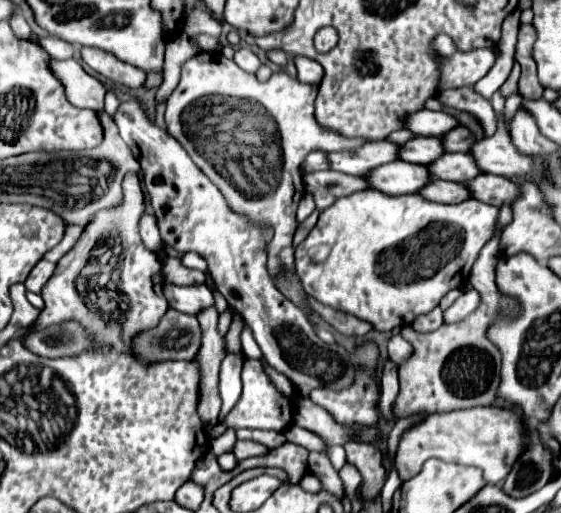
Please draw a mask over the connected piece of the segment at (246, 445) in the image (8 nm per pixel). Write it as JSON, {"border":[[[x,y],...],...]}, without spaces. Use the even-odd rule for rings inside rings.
{"border":[[[236,441],[232,453],[238,461],[244,461],[248,457],[260,457],[260,455],[266,455],[270,449],[266,445],[260,445],[260,443],[254,443],[254,441]]]}

